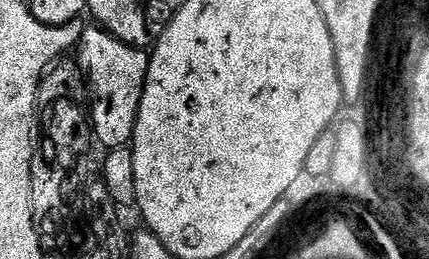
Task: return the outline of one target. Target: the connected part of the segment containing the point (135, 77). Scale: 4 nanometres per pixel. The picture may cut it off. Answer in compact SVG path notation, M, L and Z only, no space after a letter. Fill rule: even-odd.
M89 27L82 28L82 39L78 41L76 49L76 63L82 72L82 79L88 85L88 119L92 136L97 143L99 140L103 144L103 149L125 148L134 138L150 58L143 49L120 42L104 29Z

